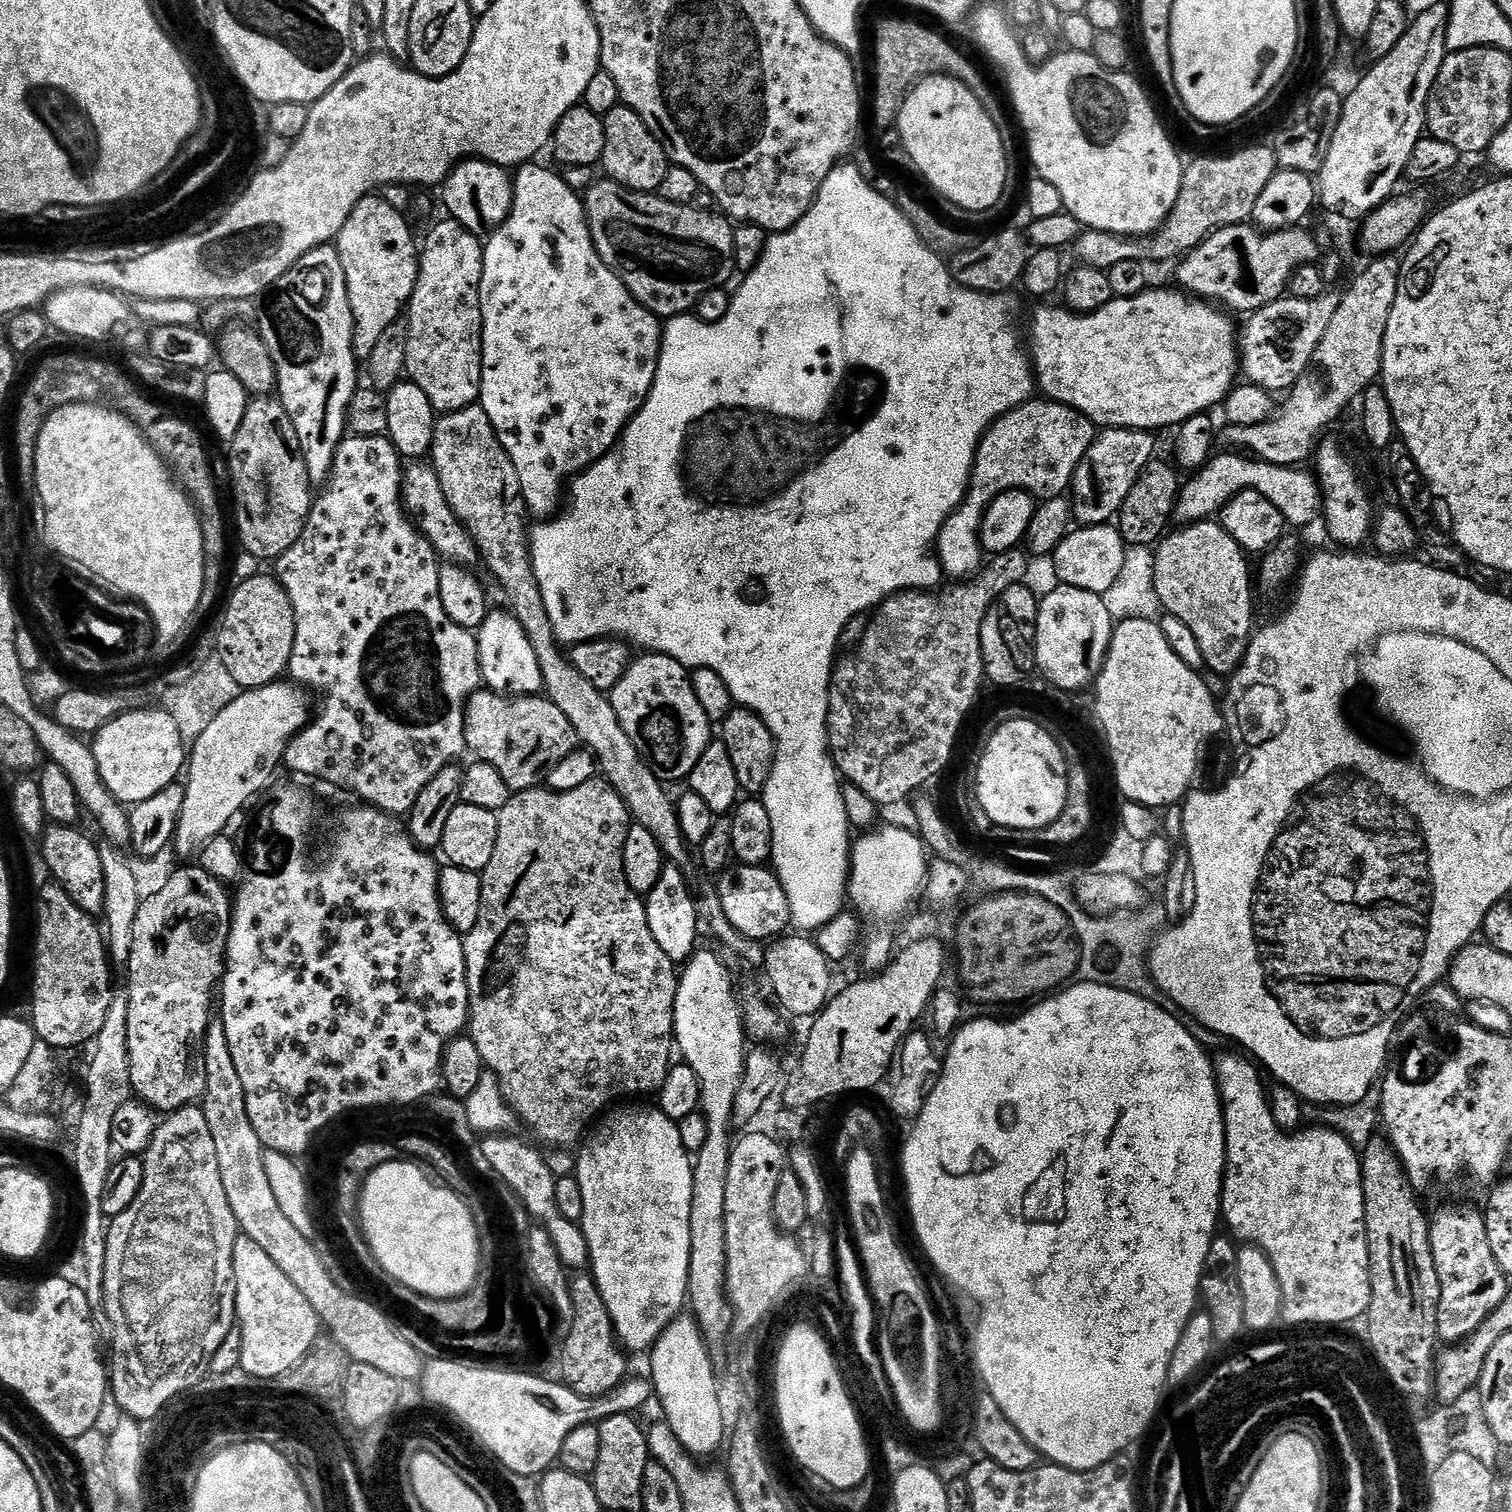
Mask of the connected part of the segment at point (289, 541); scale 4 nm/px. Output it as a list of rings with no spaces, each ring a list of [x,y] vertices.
[[[249,399],[242,426],[238,426],[238,434],[234,434],[227,448],[228,472],[232,475],[232,496],[236,499],[236,532],[240,535],[241,544],[239,547],[256,556],[260,562],[275,562],[282,554],[286,554],[286,550],[290,550],[290,546],[294,546],[294,542],[298,542],[314,499],[314,485],[308,478],[294,422],[290,422],[290,414],[286,414],[279,399]]]

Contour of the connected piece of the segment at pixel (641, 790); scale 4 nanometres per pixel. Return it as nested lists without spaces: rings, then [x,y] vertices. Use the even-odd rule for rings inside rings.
[[[479,403],[471,404],[468,408],[457,412],[443,413],[437,419],[430,463],[438,474],[442,494],[446,496],[446,502],[453,516],[464,525],[467,539],[469,541],[472,539],[476,543],[476,548],[480,551],[489,574],[496,579],[497,584],[504,591],[505,598],[508,599],[507,607],[512,616],[522,626],[522,630],[526,630],[526,638],[530,638],[530,646],[534,646],[534,654],[542,670],[543,695],[552,700],[554,706],[558,706],[558,710],[566,714],[566,718],[570,718],[570,726],[574,726],[577,741],[595,756],[599,775],[607,780],[610,787],[622,798],[622,802],[628,807],[629,817],[635,823],[646,826],[650,834],[654,834],[654,839],[658,841],[658,846],[664,852],[665,861],[673,864],[675,868],[680,868],[685,874],[691,873],[692,864],[694,868],[694,856],[693,853],[692,856],[688,853],[691,852],[690,846],[684,840],[682,826],[678,826],[678,814],[673,797],[668,797],[668,792],[664,789],[667,787],[648,769],[638,750],[634,750],[634,742],[630,742],[626,730],[622,730],[622,722],[618,722],[618,714],[614,710],[611,699],[605,693],[594,690],[594,685],[586,682],[586,678],[582,678],[582,674],[574,670],[567,655],[558,647],[556,635],[550,626],[550,618],[546,614],[546,602],[542,602],[542,592],[538,590],[538,582],[534,578],[530,532],[527,527],[524,529],[526,509],[524,497],[520,494],[518,474],[514,470],[514,462],[510,462],[502,442],[497,438],[490,418],[486,418],[486,410],[481,408]]]

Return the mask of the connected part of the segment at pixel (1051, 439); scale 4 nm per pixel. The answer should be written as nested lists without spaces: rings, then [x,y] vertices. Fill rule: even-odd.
[[[1033,398],[1028,403],[1018,406],[1013,412],[1008,412],[1002,418],[995,420],[989,426],[988,433],[980,440],[964,501],[946,518],[934,545],[934,555],[940,563],[940,567],[943,568],[945,577],[953,576],[951,578],[953,581],[963,582],[981,570],[986,560],[986,553],[980,547],[980,527],[984,511],[991,506],[994,498],[1015,488],[1029,492],[1041,501],[1065,495],[1069,491],[1074,474],[1078,470],[1086,450],[1090,450],[1097,435],[1097,425],[1086,419],[1081,412],[1047,398]]]

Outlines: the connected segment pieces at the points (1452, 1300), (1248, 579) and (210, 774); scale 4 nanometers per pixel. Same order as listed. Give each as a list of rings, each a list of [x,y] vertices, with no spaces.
[[[1448,1204],[1438,1209],[1436,1213],[1431,1213],[1428,1233],[1440,1287],[1436,1334],[1445,1345],[1451,1346],[1473,1336],[1478,1326],[1482,1326],[1482,1322],[1498,1310],[1510,1291],[1510,1280],[1498,1262],[1494,1262],[1490,1238],[1486,1238],[1484,1214],[1479,1207],[1459,1208],[1456,1204]]]
[[[1206,519],[1200,523],[1181,527],[1176,532],[1165,535],[1155,549],[1155,562],[1153,566],[1153,591],[1159,607],[1167,615],[1178,618],[1194,634],[1198,646],[1202,649],[1204,667],[1216,671],[1225,678],[1240,667],[1248,649],[1248,641],[1254,635],[1252,628],[1252,588],[1254,592],[1254,572],[1248,569],[1249,557],[1243,548],[1230,538],[1224,525]]]
[[[277,682],[241,691],[240,696],[215,713],[206,730],[191,745],[186,760],[182,814],[178,818],[174,837],[174,849],[178,855],[195,857],[199,854],[271,782],[276,767],[281,767],[286,746],[302,729],[308,727],[310,711],[307,698],[305,689],[291,682]]]

